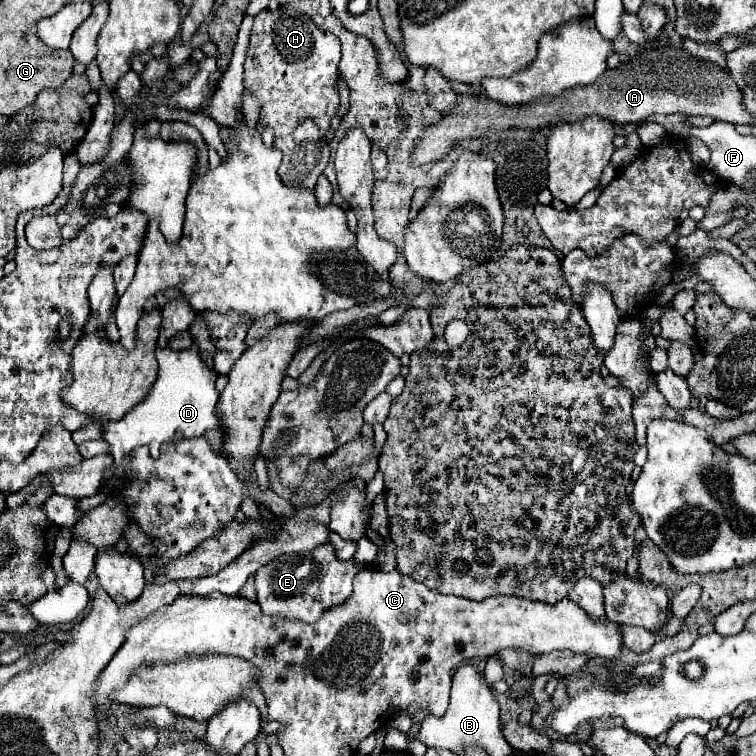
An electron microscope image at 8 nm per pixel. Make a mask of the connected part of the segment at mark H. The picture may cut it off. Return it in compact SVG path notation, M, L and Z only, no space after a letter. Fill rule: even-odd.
M282 6L278 10L262 10L256 14L244 62L244 90L260 98L260 124L274 126L274 136L284 136L296 126L298 120L312 118L318 128L326 132L340 102L338 62L338 38L314 26L304 12ZM278 94L286 94L284 102L282 98L280 102L276 100Z

